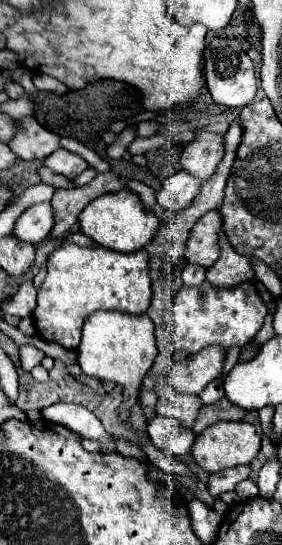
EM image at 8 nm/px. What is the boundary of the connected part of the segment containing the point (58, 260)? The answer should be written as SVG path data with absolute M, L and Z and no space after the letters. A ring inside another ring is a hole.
M73 233L61 247L57 247L47 261L47 277L37 293L37 309L33 311L35 327L41 339L63 345L65 349L77 349L81 341L81 329L85 319L99 309L117 309L123 313L143 315L151 301L151 277L149 277L149 253L145 249L133 253L119 253L97 245L93 239Z

